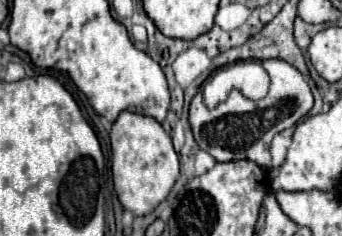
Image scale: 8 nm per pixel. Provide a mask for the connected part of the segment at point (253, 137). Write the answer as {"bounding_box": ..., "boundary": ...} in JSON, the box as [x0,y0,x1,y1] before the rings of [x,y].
{"bounding_box":[190,59,314,169],"boundary":[[[266,59],[262,61],[264,69],[270,75],[270,91],[264,99],[254,101],[244,97],[240,91],[232,91],[226,101],[208,109],[202,103],[202,93],[190,103],[190,125],[196,143],[208,151],[216,161],[236,161],[236,159],[250,159],[256,161],[262,169],[272,167],[270,157],[270,141],[276,133],[296,125],[314,105],[312,91],[304,79],[304,75],[282,59]]]}

